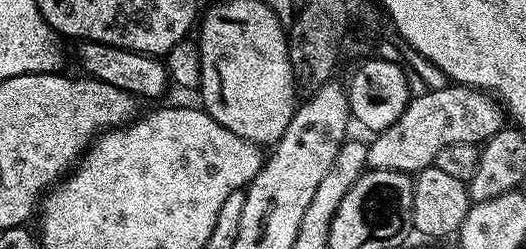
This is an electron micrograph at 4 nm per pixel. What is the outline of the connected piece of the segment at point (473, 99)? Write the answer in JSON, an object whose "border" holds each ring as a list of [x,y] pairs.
{"border":[[[446,85],[437,91],[426,89],[422,95],[410,98],[407,109],[403,109],[395,125],[387,125],[387,129],[372,136],[369,167],[375,171],[416,173],[434,166],[436,154],[444,146],[460,142],[484,144],[485,140],[502,131],[506,123],[506,112],[492,94],[460,85]]]}

